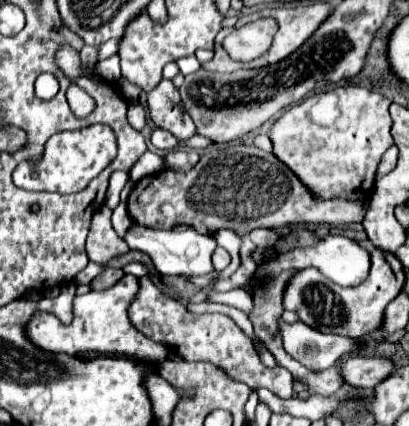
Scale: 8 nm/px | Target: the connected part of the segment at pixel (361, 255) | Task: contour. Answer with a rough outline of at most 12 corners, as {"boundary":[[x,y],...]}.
{"boundary":[[324,236],[256,268],[256,278],[316,268],[338,286],[358,286],[370,252],[358,240]]}

